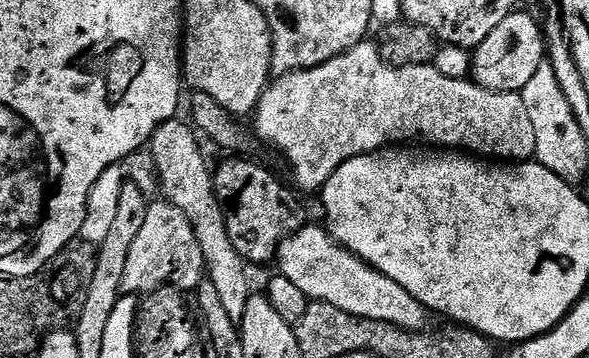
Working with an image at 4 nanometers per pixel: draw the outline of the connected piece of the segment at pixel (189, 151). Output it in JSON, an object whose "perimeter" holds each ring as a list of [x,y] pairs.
{"perimeter":[[[173,118],[156,127],[156,132],[150,141],[152,160],[156,163],[157,174],[160,175],[160,188],[164,191],[161,192],[163,199],[178,206],[178,210],[186,214],[199,245],[202,246],[207,279],[212,280],[218,294],[222,294],[222,302],[230,318],[238,322],[242,314],[246,314],[246,302],[254,292],[254,288],[248,285],[250,268],[234,248],[234,242],[230,240],[224,221],[224,207],[216,197],[214,172],[210,164],[208,168],[208,160],[200,149],[200,143],[202,143],[201,137],[191,123],[183,124],[180,118]]]}

